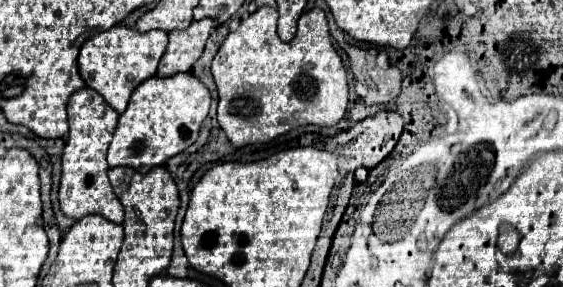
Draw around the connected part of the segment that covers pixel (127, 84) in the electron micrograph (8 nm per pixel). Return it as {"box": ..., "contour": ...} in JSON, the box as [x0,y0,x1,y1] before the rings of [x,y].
{"box":[79,25,167,113],"contour":[[[115,25],[107,31],[95,33],[93,37],[89,37],[83,43],[83,47],[79,51],[79,73],[81,73],[83,81],[91,89],[99,91],[117,113],[123,113],[127,109],[133,89],[139,83],[143,83],[145,79],[155,75],[159,59],[165,53],[165,49],[167,49],[165,31],[139,33],[137,29]]]}

